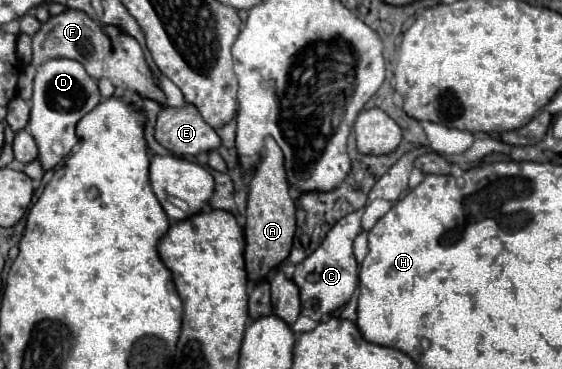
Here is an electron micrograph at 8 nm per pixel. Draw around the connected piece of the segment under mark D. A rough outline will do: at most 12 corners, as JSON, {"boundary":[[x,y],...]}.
{"boundary":[[79,62],[35,74],[25,130],[45,172],[79,144],[75,126],[99,102]]}

